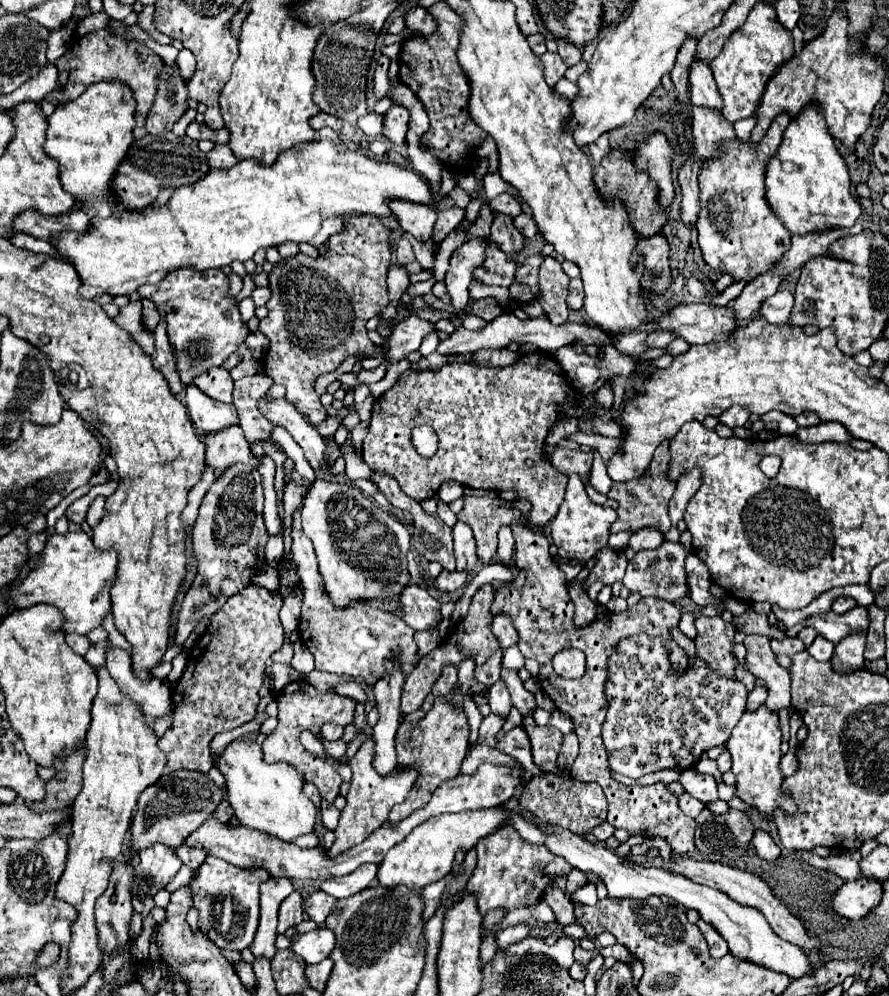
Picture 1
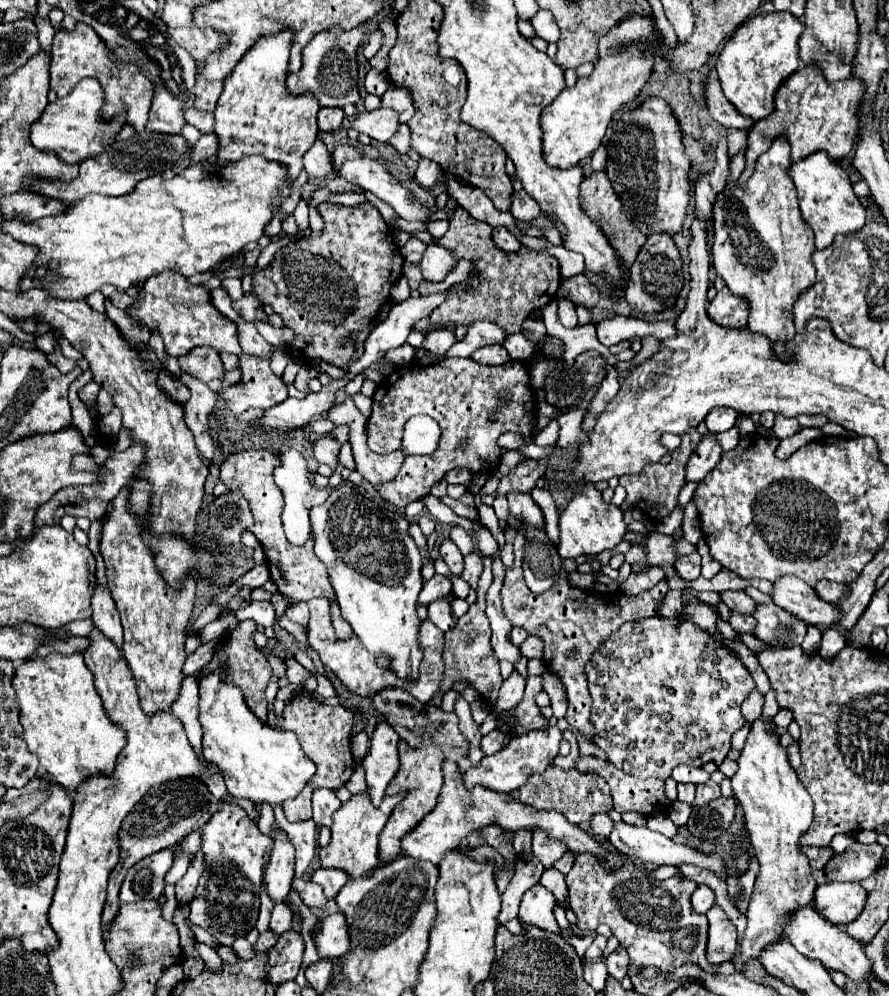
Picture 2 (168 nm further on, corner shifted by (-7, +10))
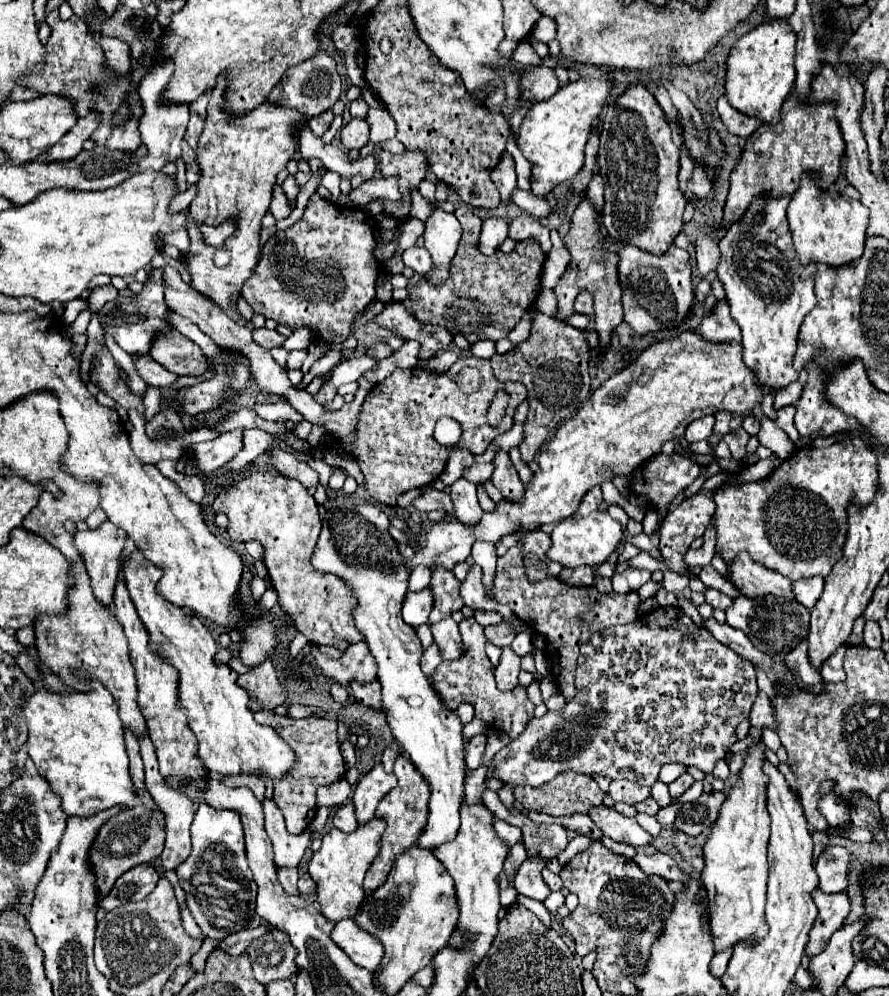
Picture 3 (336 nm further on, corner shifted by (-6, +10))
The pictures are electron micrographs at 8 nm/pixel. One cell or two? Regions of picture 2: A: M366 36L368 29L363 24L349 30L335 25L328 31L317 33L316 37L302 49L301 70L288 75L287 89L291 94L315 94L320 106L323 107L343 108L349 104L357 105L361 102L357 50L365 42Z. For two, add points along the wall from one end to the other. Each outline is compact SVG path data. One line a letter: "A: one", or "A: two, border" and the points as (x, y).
A: one

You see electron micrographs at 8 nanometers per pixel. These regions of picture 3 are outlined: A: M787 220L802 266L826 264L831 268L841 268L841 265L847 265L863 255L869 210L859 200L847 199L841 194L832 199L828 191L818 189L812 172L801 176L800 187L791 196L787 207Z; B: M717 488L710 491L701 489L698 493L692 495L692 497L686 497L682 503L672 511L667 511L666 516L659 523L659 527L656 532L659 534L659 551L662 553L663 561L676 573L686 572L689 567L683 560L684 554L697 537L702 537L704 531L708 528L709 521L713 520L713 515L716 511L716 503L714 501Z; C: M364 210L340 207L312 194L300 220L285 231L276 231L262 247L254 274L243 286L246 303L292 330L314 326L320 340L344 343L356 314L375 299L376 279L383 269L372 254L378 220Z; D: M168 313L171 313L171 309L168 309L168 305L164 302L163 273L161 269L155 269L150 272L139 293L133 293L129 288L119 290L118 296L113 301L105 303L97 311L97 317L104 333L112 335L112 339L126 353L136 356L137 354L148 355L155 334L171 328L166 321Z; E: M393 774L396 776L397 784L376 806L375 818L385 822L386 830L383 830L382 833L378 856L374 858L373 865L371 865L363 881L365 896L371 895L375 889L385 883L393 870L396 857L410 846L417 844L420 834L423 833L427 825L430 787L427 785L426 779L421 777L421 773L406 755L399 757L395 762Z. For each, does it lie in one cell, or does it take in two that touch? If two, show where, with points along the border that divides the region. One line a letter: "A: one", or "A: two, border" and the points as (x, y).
A: one
B: one
C: one
D: one
E: one

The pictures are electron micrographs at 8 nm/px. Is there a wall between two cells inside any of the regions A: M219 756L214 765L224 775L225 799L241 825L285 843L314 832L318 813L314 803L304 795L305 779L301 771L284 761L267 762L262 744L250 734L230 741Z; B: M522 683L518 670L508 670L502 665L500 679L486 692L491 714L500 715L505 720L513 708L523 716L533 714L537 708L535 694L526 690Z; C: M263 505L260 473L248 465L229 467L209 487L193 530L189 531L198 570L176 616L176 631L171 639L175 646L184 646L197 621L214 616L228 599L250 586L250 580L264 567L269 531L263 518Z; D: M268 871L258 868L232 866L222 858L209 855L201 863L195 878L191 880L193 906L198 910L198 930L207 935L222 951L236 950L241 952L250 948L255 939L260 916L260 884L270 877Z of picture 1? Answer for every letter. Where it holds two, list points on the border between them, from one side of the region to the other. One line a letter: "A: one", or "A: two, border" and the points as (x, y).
A: one
B: two, border (500, 679), (507, 689), (513, 707)
C: one
D: one

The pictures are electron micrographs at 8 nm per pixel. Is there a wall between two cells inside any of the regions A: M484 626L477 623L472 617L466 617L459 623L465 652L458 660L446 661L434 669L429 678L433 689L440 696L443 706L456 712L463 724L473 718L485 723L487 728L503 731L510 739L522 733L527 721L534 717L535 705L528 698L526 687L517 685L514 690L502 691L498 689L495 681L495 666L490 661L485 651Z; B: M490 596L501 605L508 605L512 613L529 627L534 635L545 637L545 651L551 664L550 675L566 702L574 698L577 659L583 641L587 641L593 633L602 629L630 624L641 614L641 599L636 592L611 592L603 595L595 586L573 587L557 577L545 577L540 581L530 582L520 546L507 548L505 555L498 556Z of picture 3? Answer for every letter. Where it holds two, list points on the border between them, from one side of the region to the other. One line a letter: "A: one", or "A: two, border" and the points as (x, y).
A: two, border (456, 711), (455, 709), (462, 702), (466, 701), (473, 706), (475, 717)
B: one

